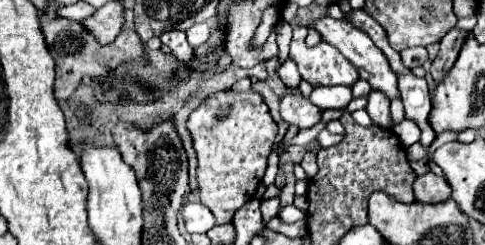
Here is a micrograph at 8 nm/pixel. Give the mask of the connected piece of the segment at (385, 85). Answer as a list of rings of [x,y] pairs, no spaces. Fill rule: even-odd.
[[[322,17],[322,19],[316,19],[314,23],[312,23],[312,27],[314,29],[318,29],[320,31],[320,35],[322,35],[322,39],[324,41],[328,41],[330,45],[334,45],[356,69],[358,69],[358,73],[360,73],[360,79],[364,79],[364,81],[368,81],[370,83],[370,87],[374,89],[374,91],[380,91],[380,93],[384,93],[390,101],[394,101],[394,99],[398,99],[400,97],[400,91],[398,91],[398,77],[394,75],[394,71],[390,69],[390,65],[388,65],[388,59],[384,57],[384,53],[372,43],[372,39],[364,33],[364,31],[360,31],[360,29],[356,29],[356,27],[352,27],[348,21],[342,21],[342,19],[332,19],[332,17]]]

